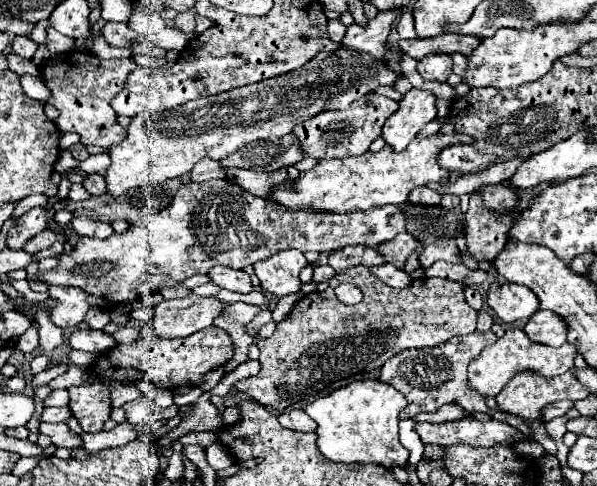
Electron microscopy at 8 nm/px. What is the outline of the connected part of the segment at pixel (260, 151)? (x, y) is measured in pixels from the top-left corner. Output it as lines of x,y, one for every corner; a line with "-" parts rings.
293,133
279,139
263,139
259,143
249,143
247,147
235,151
221,163
225,167
243,167
251,171
275,171
281,167
295,165
303,159
303,149

